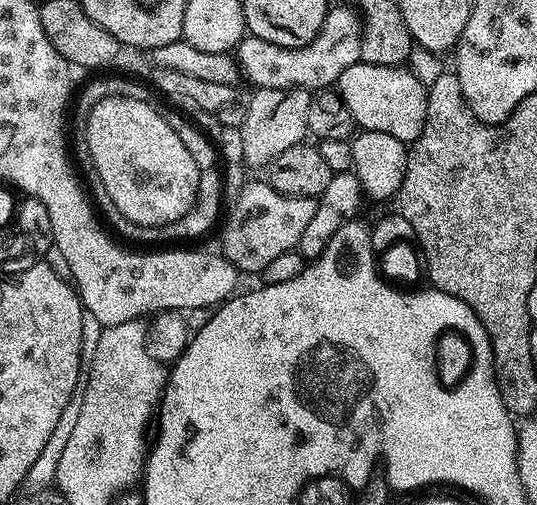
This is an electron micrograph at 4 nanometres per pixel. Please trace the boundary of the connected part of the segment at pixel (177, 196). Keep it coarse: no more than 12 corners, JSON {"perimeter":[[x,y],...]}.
{"perimeter":[[149,101],[95,103],[85,135],[133,223],[197,198],[191,151]]}

